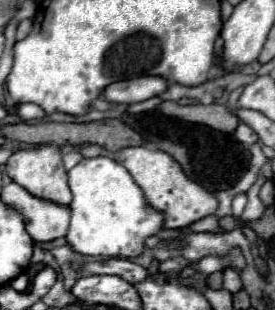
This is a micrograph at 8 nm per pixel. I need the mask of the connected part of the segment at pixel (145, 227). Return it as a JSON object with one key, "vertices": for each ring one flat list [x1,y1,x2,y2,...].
{"vertices":[[105,155,81,159,67,177,73,193,67,245,73,251,91,257,133,259,145,251,145,239,163,229,165,213,147,203,143,191,119,161]]}

